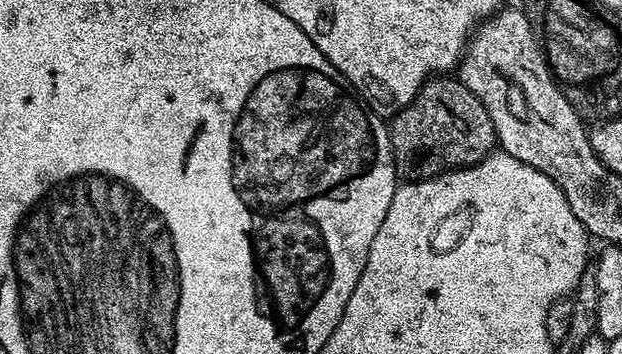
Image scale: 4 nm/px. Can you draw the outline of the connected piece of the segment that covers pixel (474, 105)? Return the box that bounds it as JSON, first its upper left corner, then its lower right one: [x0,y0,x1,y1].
[388,76,496,182]

